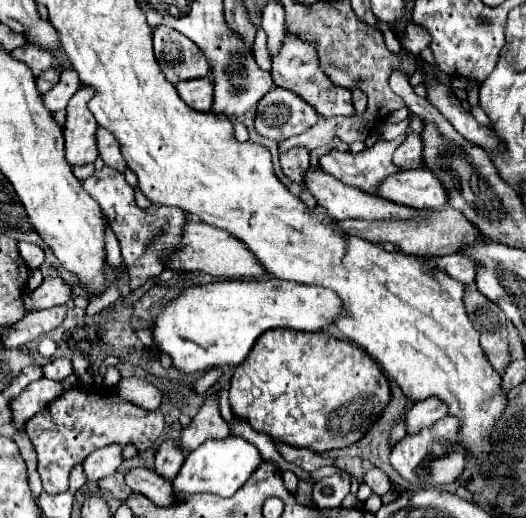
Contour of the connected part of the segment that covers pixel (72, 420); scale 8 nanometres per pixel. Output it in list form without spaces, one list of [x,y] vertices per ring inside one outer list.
[[[79,385],[65,391],[51,401],[25,425],[25,431],[37,451],[37,469],[47,493],[63,493],[69,489],[69,471],[73,465],[83,463],[87,455],[109,443],[133,443],[139,451],[149,449],[165,427],[161,411],[145,411],[131,403],[107,401],[101,393],[81,389]]]

